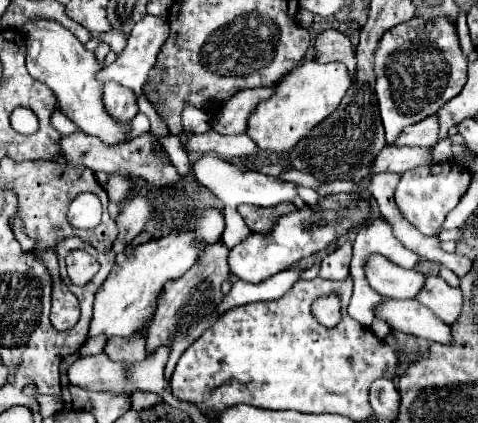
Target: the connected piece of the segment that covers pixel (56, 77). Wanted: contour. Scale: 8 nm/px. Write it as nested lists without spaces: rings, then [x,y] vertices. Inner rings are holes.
[[[35,17],[23,25],[23,35],[27,43],[27,71],[31,77],[43,81],[57,97],[61,111],[87,135],[95,135],[103,141],[123,143],[125,135],[129,133],[129,123],[117,123],[111,121],[111,117],[105,113],[103,103],[101,103],[101,91],[103,85],[95,79],[97,71],[103,69],[95,61],[95,55],[87,51],[79,39],[59,25],[57,21],[47,21],[43,17]]]

